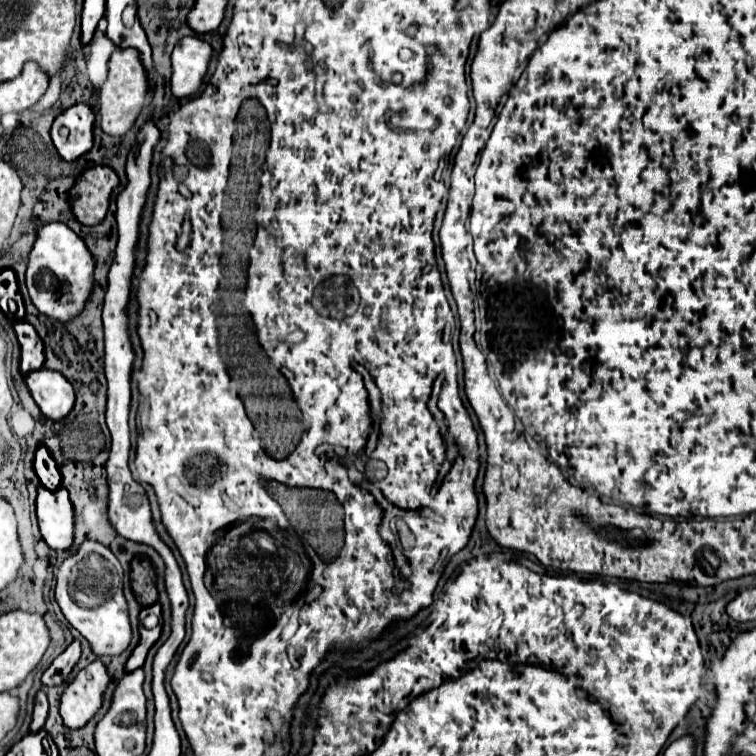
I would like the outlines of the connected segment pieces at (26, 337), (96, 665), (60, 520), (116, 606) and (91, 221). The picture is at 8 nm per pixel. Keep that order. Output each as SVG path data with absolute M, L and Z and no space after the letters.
M21 321L15 325L17 339L21 343L21 375L29 375L31 371L37 371L45 363L45 351L43 341L37 335L35 327L27 321Z
M93 661L77 673L73 683L67 685L61 695L59 713L69 729L81 729L97 715L109 681L107 667L101 661Z
M39 487L37 495L39 529L47 545L55 551L67 551L75 539L75 509L65 487L55 493Z
M85 541L75 555L65 559L57 573L57 587L55 587L55 599L65 615L65 619L89 641L93 653L97 657L103 655L121 655L129 643L131 643L131 621L129 621L129 609L123 595L123 567L117 561L117 557L105 549L97 541Z
M97 165L87 169L71 189L71 207L83 225L97 225L105 219L113 189L119 187L119 177L111 167Z

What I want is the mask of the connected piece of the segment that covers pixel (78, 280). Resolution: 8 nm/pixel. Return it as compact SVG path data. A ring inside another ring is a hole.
M47 223L39 229L37 241L29 255L27 267L27 289L31 295L33 305L53 317L57 321L71 321L83 313L91 293L93 293L93 271L95 271L95 257L87 249L87 243L75 235L65 223Z

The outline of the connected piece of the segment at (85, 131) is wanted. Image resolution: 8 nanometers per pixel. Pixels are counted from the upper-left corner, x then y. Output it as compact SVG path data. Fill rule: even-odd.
M79 103L79 105L73 105L67 111L63 111L51 127L51 137L53 137L53 143L59 151L59 155L65 161L77 161L87 151L91 151L93 127L95 127L95 111L91 105ZM61 127L69 129L67 137L63 137L59 133Z

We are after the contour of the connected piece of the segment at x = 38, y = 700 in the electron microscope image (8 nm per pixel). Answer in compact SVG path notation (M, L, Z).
M39 691L37 697L35 697L35 709L33 709L31 731L33 731L33 733L41 731L43 725L45 725L45 721L47 721L47 697L45 697L43 691Z

